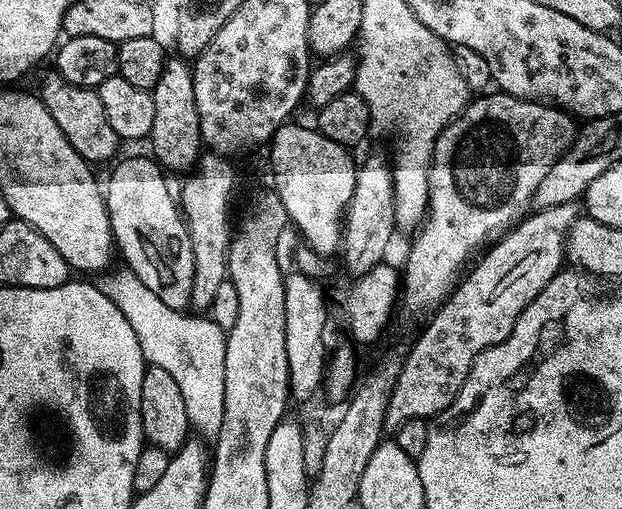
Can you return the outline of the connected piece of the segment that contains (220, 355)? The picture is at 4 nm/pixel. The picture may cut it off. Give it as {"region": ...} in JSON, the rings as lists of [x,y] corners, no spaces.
{"region":[[[127,268],[120,270],[104,276],[101,293],[129,321],[132,334],[138,338],[141,359],[147,365],[165,369],[177,381],[191,429],[195,433],[197,430],[203,439],[215,439],[221,430],[224,411],[227,333],[210,316],[167,307],[135,273]]]}

